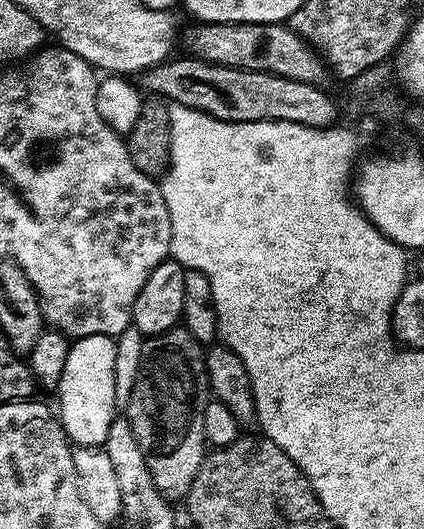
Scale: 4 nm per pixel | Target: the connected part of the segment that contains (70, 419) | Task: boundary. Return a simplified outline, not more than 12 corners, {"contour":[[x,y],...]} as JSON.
{"contour":[[112,336],[76,337],[55,389],[65,435],[101,446],[118,411]]}

